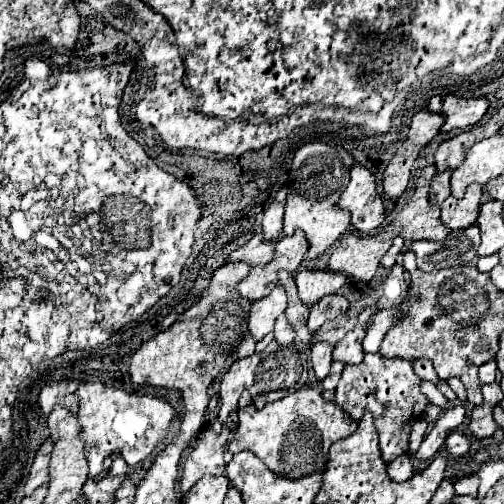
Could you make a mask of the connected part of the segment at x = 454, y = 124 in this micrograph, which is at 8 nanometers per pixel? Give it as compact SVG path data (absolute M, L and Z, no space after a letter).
M453 95L446 96L443 104L445 123L441 127L441 133L473 127L485 115L487 107L489 103L483 98L465 99Z

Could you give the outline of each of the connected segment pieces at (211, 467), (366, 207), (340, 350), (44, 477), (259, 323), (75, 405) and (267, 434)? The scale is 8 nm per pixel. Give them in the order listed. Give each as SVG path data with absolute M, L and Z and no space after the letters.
M223 429L221 433L205 431L199 439L197 447L189 453L183 465L181 475L181 491L187 493L203 475L223 475L225 473L225 443L229 441L229 431Z
M353 165L351 181L339 199L339 207L351 213L351 225L361 233L371 233L385 221L383 197L377 193L375 177L369 169Z
M369 307L365 309L357 319L359 323L333 347L333 361L341 361L341 363L361 363L363 359L363 349L361 349L361 341L365 335L365 325L367 321L371 321L371 317L377 313L377 307Z
M47 439L47 441L39 447L39 451L37 451L37 455L35 455L31 473L29 473L27 481L25 481L25 495L27 495L27 497L29 497L37 487L41 487L41 485L45 485L45 483L49 481L49 471L47 471L47 467L49 467L49 455L51 455L51 449L53 449L51 445L53 445L53 443Z
M277 285L267 297L253 301L251 311L249 311L247 335L261 341L267 333L273 331L273 323L285 311L285 307L287 307L287 297L285 297L285 289L281 285Z
M64 379L60 382L52 382L43 387L41 395L39 395L39 409L49 415L53 411L55 405L65 405L65 409L69 409L71 413L77 413L79 409L79 401L73 395L73 391L77 389L77 383Z
M301 387L293 395L281 401L269 403L263 409L255 409L249 393L239 399L239 429L229 443L231 453L251 451L255 453L273 473L285 479L301 479L325 467L331 443L345 439L355 433L357 421L351 419L333 401L325 401L317 389Z

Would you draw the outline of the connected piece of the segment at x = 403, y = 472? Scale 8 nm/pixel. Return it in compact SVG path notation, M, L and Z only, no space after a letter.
M405 453L401 457L397 457L397 461L391 461L387 467L387 473L393 481L405 481L409 477L413 477L413 465L411 465L411 457Z

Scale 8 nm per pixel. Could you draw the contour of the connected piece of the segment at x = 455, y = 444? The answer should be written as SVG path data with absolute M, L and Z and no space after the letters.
M451 433L445 441L445 449L447 453L453 457L453 459L459 459L459 457L465 457L471 449L471 441L467 435L463 433Z

